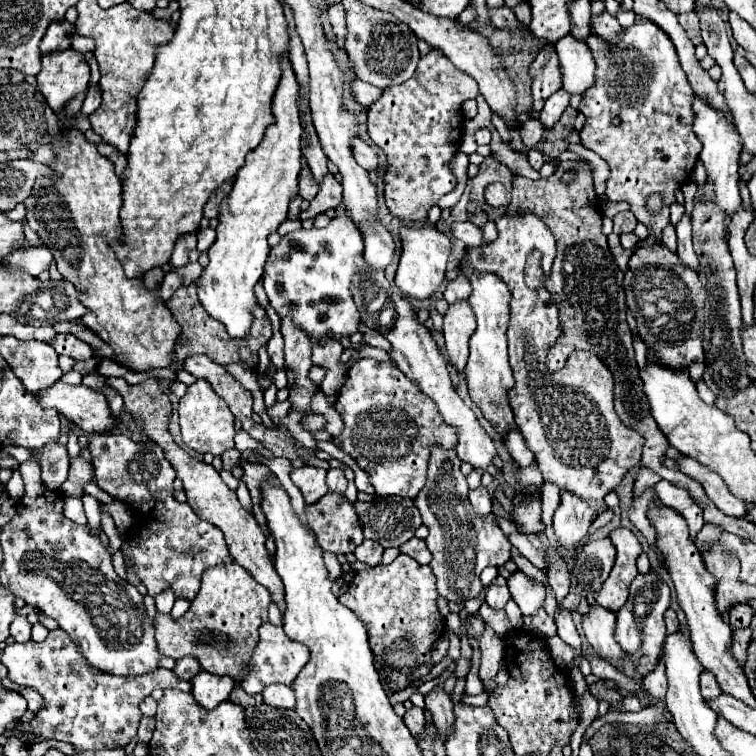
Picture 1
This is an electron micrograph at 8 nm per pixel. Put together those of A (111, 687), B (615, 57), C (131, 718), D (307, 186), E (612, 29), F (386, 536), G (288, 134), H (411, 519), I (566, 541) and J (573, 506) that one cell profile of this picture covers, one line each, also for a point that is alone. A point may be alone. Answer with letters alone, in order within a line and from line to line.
A C
B
D
E
F H
G
I J

